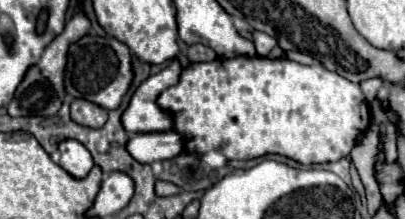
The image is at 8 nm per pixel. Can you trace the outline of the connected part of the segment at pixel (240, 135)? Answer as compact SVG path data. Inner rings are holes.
M215 58L211 62L191 62L181 70L179 82L163 90L157 98L161 110L173 116L173 130L183 136L187 154L207 154L219 150L227 160L255 160L265 154L281 154L299 164L325 164L345 158L365 134L371 112L359 88L321 64L303 66L285 58Z

